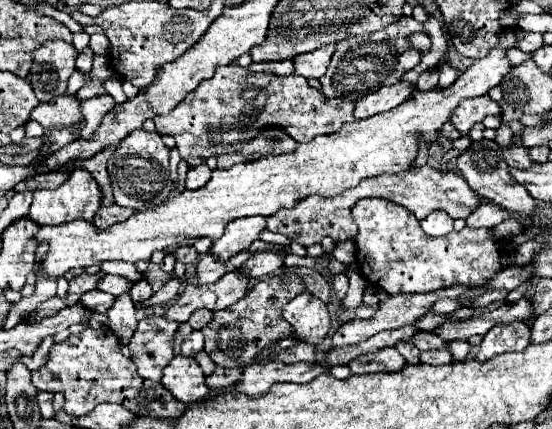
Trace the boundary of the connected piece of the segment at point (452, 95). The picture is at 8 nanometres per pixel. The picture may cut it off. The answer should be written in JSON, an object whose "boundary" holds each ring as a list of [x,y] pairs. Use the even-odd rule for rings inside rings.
{"boundary":[[[504,29],[500,35],[500,45],[494,47],[484,59],[474,61],[458,79],[454,85],[450,85],[448,89],[432,89],[432,91],[418,91],[412,99],[408,99],[406,103],[402,103],[400,107],[396,107],[394,111],[386,111],[382,115],[374,115],[370,119],[360,119],[360,121],[352,121],[346,123],[338,133],[334,135],[322,135],[322,137],[314,137],[308,143],[298,143],[294,153],[288,155],[276,155],[276,157],[264,157],[252,163],[238,163],[226,171],[222,169],[214,169],[210,181],[196,191],[184,191],[180,195],[176,195],[174,199],[168,199],[166,203],[152,207],[148,211],[140,211],[134,213],[132,217],[128,217],[122,223],[116,223],[114,227],[108,227],[106,231],[98,231],[94,227],[94,223],[88,221],[70,221],[70,223],[62,223],[62,225],[50,225],[50,227],[40,227],[36,233],[36,243],[48,243],[48,253],[46,257],[36,263],[40,265],[40,273],[44,277],[62,277],[66,271],[70,271],[72,267],[90,267],[94,263],[102,263],[108,259],[118,259],[118,261],[150,261],[154,251],[162,251],[162,249],[176,249],[180,245],[186,245],[190,239],[194,237],[210,237],[210,239],[218,239],[224,233],[224,225],[230,219],[240,219],[240,217],[250,217],[250,215],[272,215],[278,209],[284,207],[294,207],[296,201],[308,197],[308,195],[324,195],[324,197],[332,197],[338,195],[350,187],[356,187],[362,179],[366,177],[374,177],[380,173],[398,173],[404,171],[406,167],[410,167],[416,159],[418,153],[418,135],[422,135],[424,143],[432,143],[438,137],[438,129],[450,119],[452,109],[458,107],[460,101],[468,99],[468,97],[480,97],[486,95],[492,87],[496,87],[502,77],[506,73],[510,73],[512,65],[506,59],[506,49],[514,47],[514,35],[512,29]]]}

